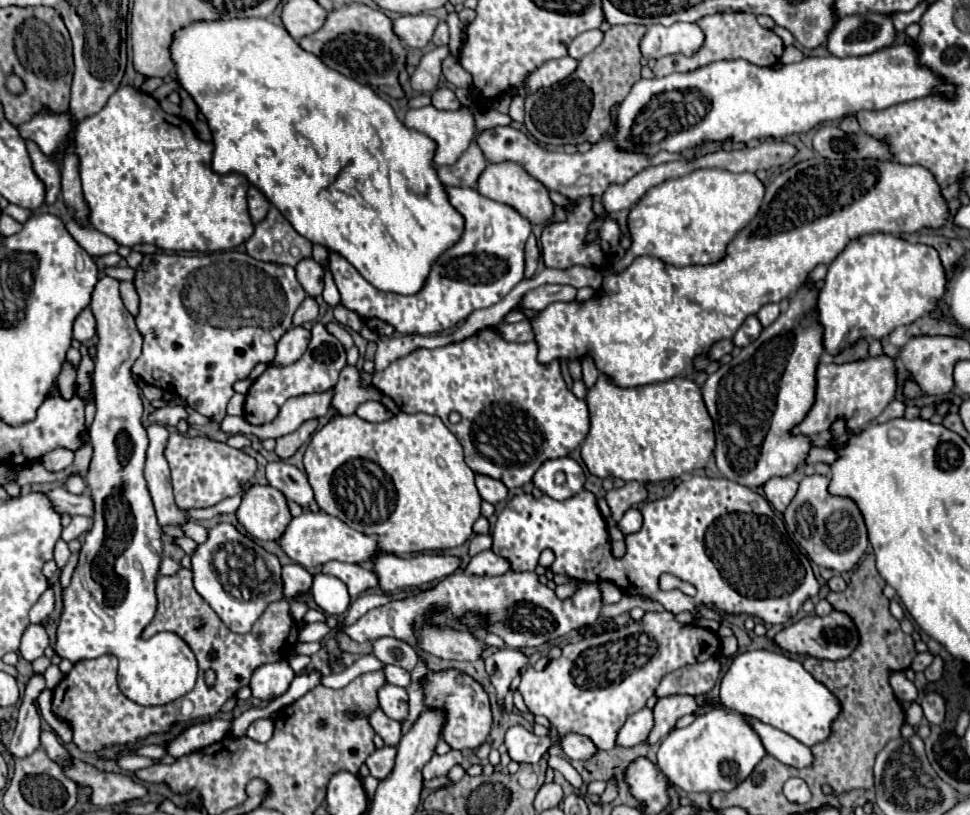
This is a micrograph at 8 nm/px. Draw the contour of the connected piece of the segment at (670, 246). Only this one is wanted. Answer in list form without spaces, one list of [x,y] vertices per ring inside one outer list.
[[[696,169],[684,177],[668,179],[652,187],[628,215],[628,227],[632,235],[632,247],[625,255],[613,264],[615,274],[622,273],[636,257],[648,255],[658,257],[676,267],[688,265],[712,265],[726,257],[728,245],[734,237],[756,217],[764,199],[764,183],[754,173],[730,173],[724,169]]]

